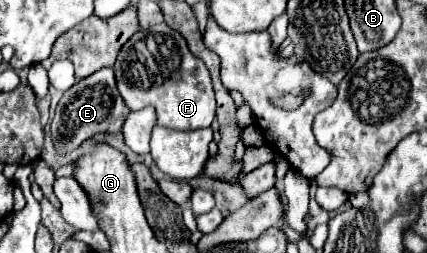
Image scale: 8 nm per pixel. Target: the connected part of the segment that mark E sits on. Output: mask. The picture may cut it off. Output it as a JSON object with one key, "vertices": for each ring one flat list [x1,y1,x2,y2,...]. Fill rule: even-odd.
{"vertices":[[102,68,82,80,78,80,70,90,64,92,62,100,56,106,54,118,50,122,50,132,52,132,52,142,58,154,66,154,76,150,82,142,88,138,108,132,116,134,120,132,126,116,128,116,128,106,124,104,116,80,114,80,114,70,112,68]]}

